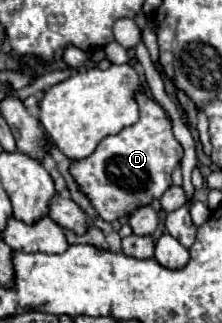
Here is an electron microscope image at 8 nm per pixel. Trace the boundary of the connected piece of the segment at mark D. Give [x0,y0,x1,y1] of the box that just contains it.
[70,92,184,222]

